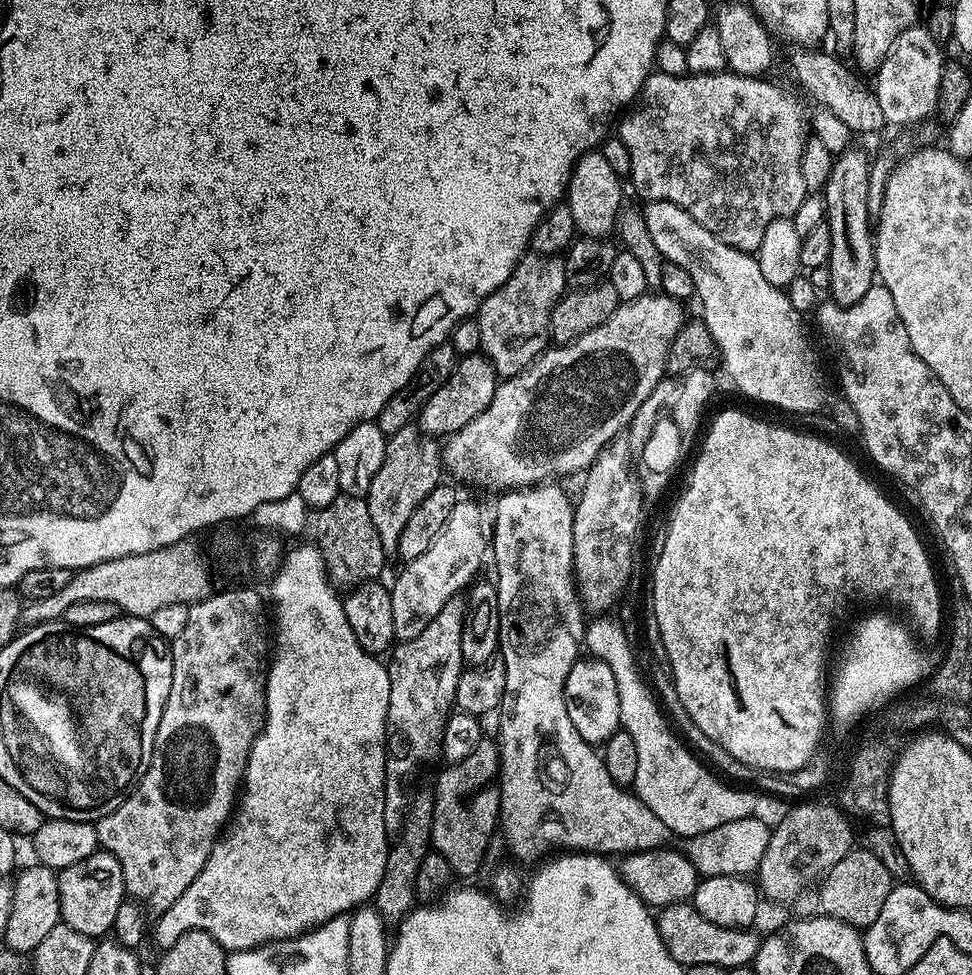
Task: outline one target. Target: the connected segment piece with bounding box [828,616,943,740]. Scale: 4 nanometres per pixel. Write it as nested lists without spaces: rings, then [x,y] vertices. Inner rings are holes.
[[[870,616],[854,630],[844,652],[844,660],[833,673],[828,690],[829,721],[840,740],[848,739],[852,730],[870,713],[882,709],[902,692],[929,681],[941,665],[943,653],[934,648],[924,650],[898,622],[886,616]]]

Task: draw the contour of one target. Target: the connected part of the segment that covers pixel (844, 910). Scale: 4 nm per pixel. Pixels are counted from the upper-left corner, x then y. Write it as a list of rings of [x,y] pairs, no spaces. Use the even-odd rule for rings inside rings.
[[[856,846],[840,862],[834,863],[832,868],[823,873],[824,881],[820,884],[819,911],[830,918],[838,918],[857,930],[868,929],[874,921],[885,915],[884,907],[889,907],[890,897],[894,892],[894,881],[891,874],[878,862],[878,858],[867,847]]]

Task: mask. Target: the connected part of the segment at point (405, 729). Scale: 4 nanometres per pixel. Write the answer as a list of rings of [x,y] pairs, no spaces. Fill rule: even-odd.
[[[463,595],[450,598],[422,634],[397,643],[391,649],[392,661],[386,664],[390,678],[390,706],[384,758],[384,821],[390,834],[399,833],[404,825],[410,807],[408,791],[416,771],[427,760],[440,756],[444,727],[454,711],[458,678],[466,667],[462,658],[465,611]]]

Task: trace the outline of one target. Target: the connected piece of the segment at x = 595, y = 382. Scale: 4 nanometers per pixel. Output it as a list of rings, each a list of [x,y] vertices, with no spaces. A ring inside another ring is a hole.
[[[645,294],[638,297],[637,300],[623,301],[614,310],[614,314],[610,314],[610,318],[606,318],[606,322],[602,322],[602,326],[590,330],[590,334],[582,334],[582,338],[578,338],[572,344],[549,347],[523,372],[501,379],[496,385],[494,398],[490,398],[490,406],[486,406],[486,410],[482,410],[482,414],[478,414],[478,418],[474,418],[474,422],[462,426],[462,430],[447,437],[442,448],[442,464],[447,475],[449,472],[453,476],[453,478],[451,477],[453,481],[461,480],[464,484],[477,484],[480,488],[515,490],[545,483],[549,478],[560,478],[556,476],[568,476],[571,472],[583,473],[594,462],[594,458],[598,458],[600,451],[615,436],[621,435],[627,429],[628,425],[632,423],[634,414],[638,414],[638,406],[642,406],[642,402],[646,402],[646,398],[650,398],[650,394],[659,386],[660,381],[665,379],[668,351],[680,328],[686,323],[684,308],[685,305],[681,301],[663,294]]]

